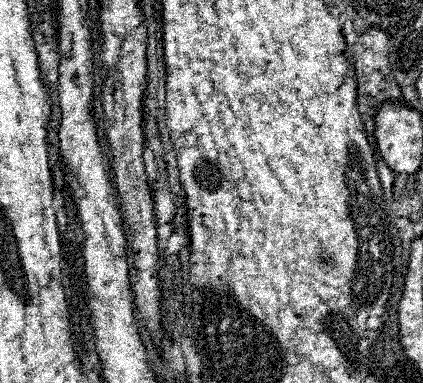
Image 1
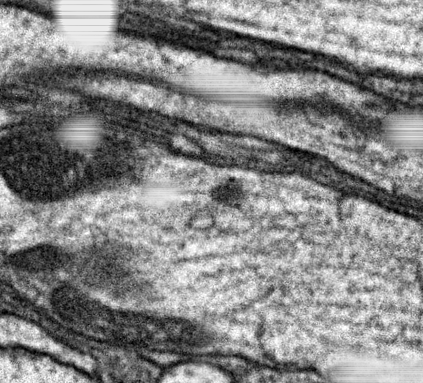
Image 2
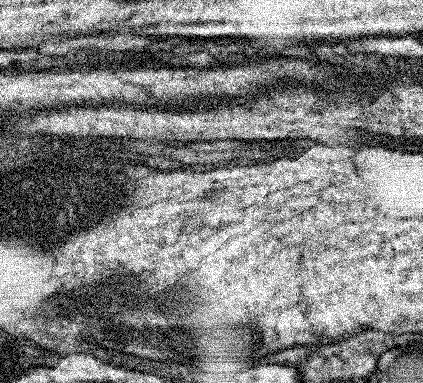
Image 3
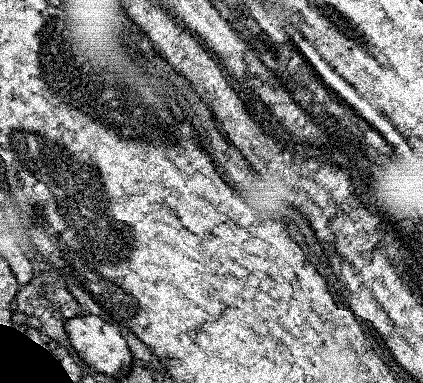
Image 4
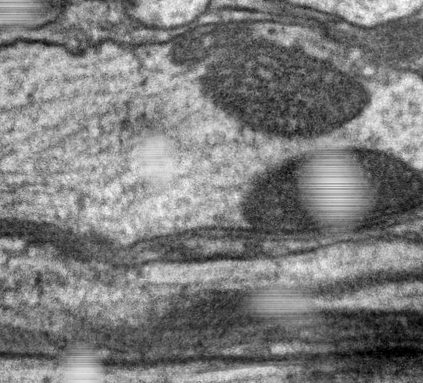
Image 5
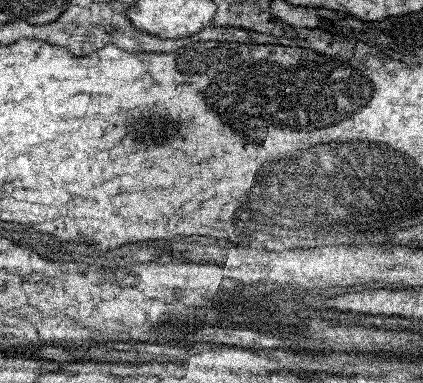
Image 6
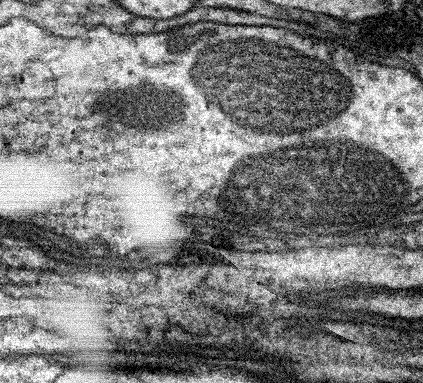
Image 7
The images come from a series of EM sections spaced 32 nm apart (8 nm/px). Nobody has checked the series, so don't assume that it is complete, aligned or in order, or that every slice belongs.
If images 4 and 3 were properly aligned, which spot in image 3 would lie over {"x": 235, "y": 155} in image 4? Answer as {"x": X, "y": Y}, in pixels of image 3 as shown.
{"x": 198, "y": 146}

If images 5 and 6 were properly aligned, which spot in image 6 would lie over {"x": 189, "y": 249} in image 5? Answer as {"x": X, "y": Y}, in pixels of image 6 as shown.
{"x": 178, "y": 252}

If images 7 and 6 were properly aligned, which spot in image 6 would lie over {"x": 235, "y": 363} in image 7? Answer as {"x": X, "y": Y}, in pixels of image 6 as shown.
{"x": 225, "y": 342}

